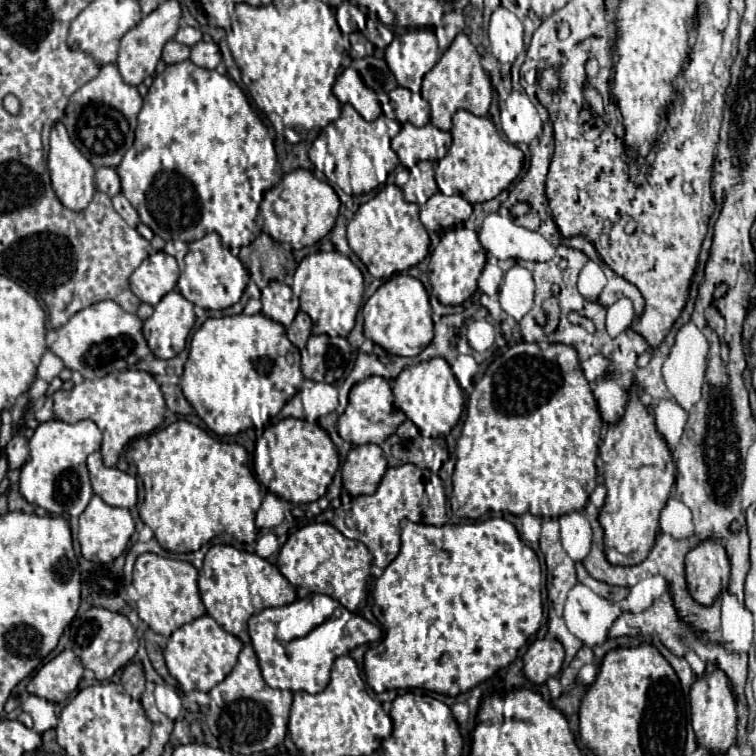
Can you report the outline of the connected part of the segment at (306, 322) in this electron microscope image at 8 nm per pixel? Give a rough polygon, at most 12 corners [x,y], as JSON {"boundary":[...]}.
{"boundary":[[299,311],[287,327],[287,337],[303,349],[311,335],[311,319]]}

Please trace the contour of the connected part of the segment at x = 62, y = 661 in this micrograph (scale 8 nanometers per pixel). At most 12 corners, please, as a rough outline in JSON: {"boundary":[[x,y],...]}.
{"boundary":[[65,649],[45,663],[27,691],[65,703],[83,677],[81,659]]}

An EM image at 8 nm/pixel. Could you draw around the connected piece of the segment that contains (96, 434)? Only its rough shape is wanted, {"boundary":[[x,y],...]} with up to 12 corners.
{"boundary":[[93,421],[41,423],[19,493],[79,517],[93,497]]}

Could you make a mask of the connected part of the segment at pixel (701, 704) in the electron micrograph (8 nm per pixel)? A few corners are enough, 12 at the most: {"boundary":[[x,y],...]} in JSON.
{"boundary":[[707,669],[691,687],[697,743],[713,753],[737,741],[727,675]]}

